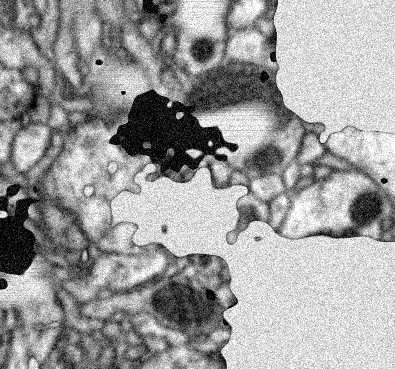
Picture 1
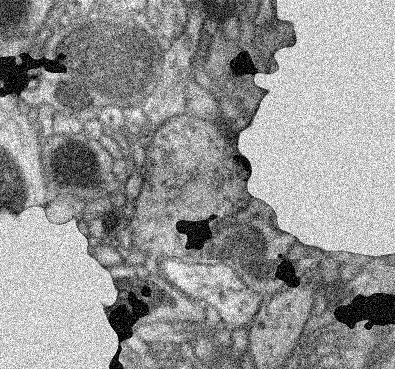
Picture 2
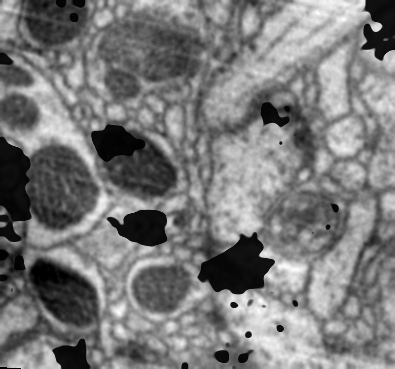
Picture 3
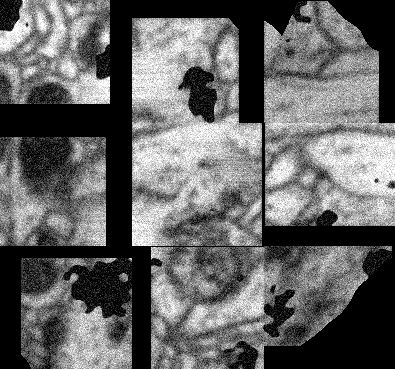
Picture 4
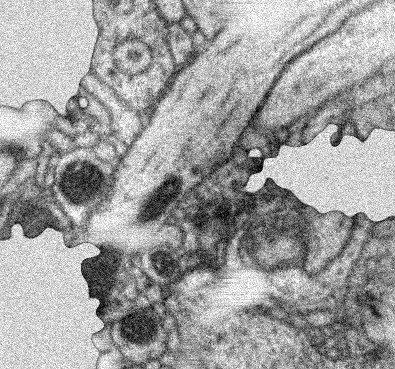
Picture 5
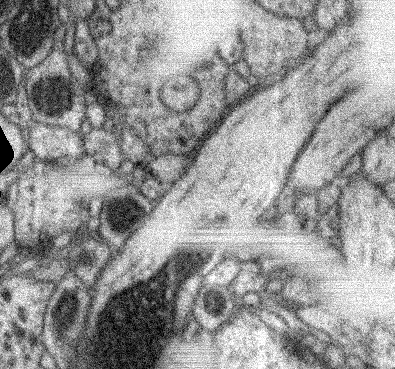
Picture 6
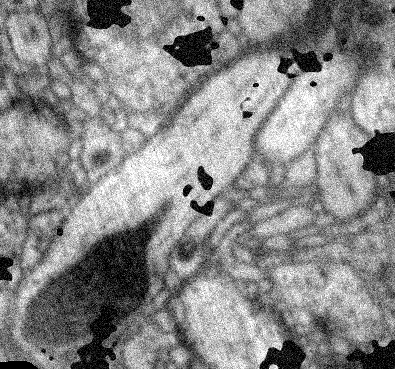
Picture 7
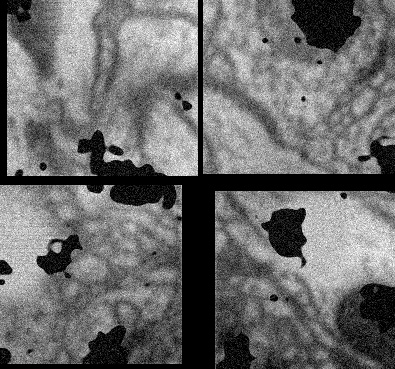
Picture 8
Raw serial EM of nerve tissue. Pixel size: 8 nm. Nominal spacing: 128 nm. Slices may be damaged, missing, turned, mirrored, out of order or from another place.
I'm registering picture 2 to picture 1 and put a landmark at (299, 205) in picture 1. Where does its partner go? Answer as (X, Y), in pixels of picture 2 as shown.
(36, 140)

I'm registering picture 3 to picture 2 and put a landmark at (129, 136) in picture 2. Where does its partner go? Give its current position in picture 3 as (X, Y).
(189, 125)

